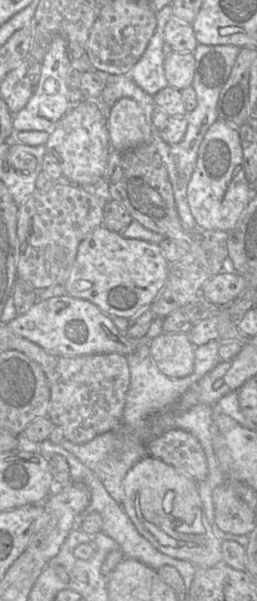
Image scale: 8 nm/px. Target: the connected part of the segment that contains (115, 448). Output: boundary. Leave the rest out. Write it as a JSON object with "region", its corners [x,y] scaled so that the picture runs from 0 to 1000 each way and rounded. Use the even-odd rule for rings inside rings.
{"region":[[[607,529],[568,557],[525,564],[537,567],[529,582],[494,591],[506,641],[490,657],[471,707],[436,717],[366,727],[327,739],[292,739],[249,729],[233,740],[350,779],[385,794],[424,824],[475,840],[486,829],[482,795],[521,772],[572,759],[572,735],[669,714],[708,714],[743,720],[778,735],[805,764],[809,790],[790,800],[767,802],[767,807],[805,865],[825,874],[840,872],[825,835],[829,815],[891,797],[864,784],[829,750],[817,719],[829,679],[802,672],[774,672],[728,684],[689,684],[685,672],[751,639],[864,601],[848,589],[864,567],[825,566],[759,579],[755,616],[739,624],[704,629],[654,627],[615,614],[580,577],[580,567],[634,554],[634,532],[638,529]]]}

